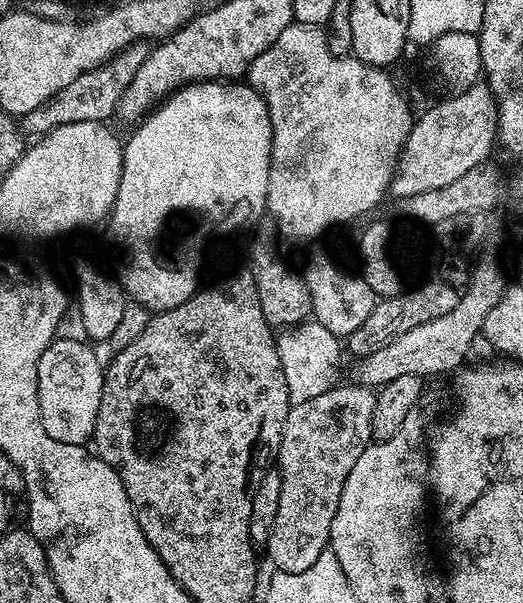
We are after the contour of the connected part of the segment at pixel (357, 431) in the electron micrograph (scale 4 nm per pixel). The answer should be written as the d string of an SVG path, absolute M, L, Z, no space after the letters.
M338 383L316 399L291 404L282 425L282 442L278 449L276 445L277 468L282 475L280 507L276 507L276 523L272 523L272 535L264 547L277 572L308 571L328 548L344 479L372 441L372 411L376 411L375 390L357 383Z

